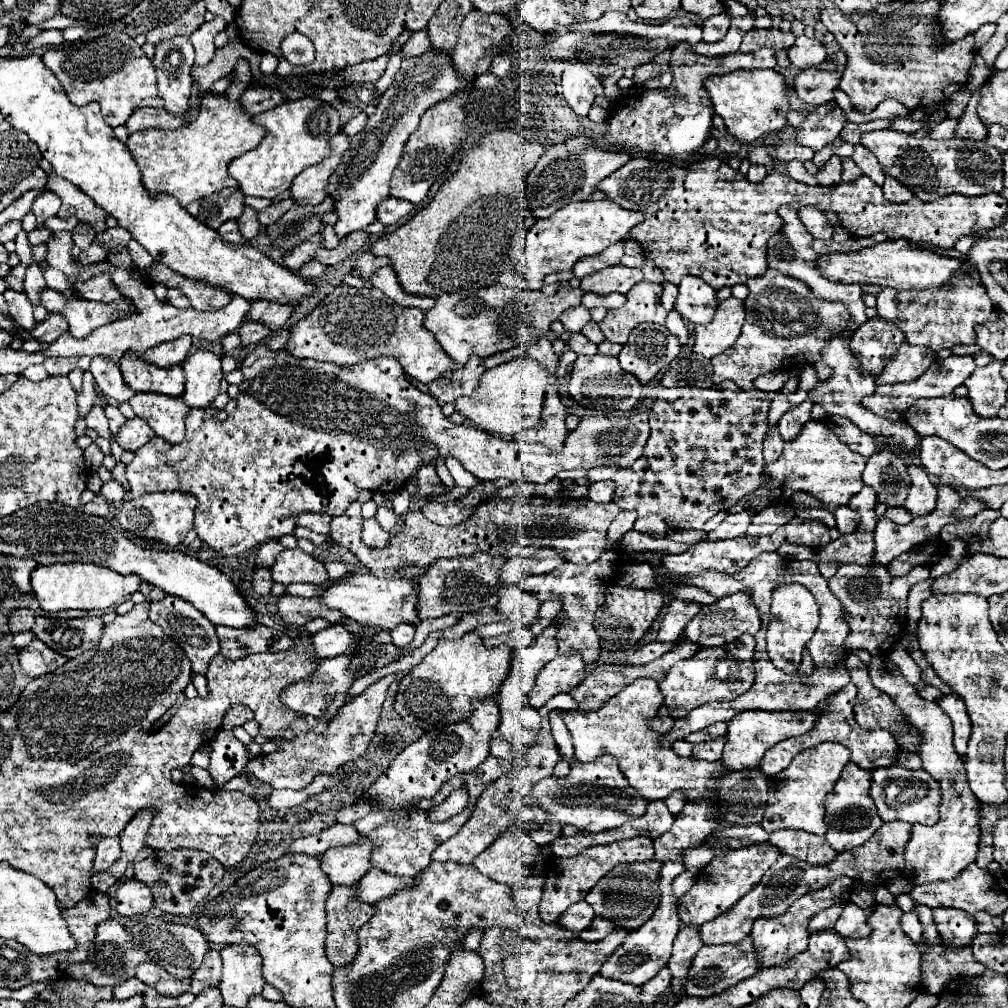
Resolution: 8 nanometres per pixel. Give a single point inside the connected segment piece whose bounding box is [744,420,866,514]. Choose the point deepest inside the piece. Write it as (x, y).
(817, 463)

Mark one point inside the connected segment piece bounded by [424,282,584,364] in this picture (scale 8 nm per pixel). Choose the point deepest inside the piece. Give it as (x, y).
(489, 320)

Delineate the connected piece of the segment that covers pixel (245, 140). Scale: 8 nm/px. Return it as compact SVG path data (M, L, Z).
M206 94L196 122L176 130L140 130L128 138L126 146L142 172L142 184L148 194L170 194L180 206L188 206L196 198L222 188L236 188L238 182L228 176L228 164L256 148L262 138L264 128L256 126L238 102L230 102L226 96Z

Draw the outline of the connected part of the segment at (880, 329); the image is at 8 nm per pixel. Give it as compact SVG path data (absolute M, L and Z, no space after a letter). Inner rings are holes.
M872 318L852 334L852 352L856 352L864 376L878 376L902 342L906 338L894 322Z

